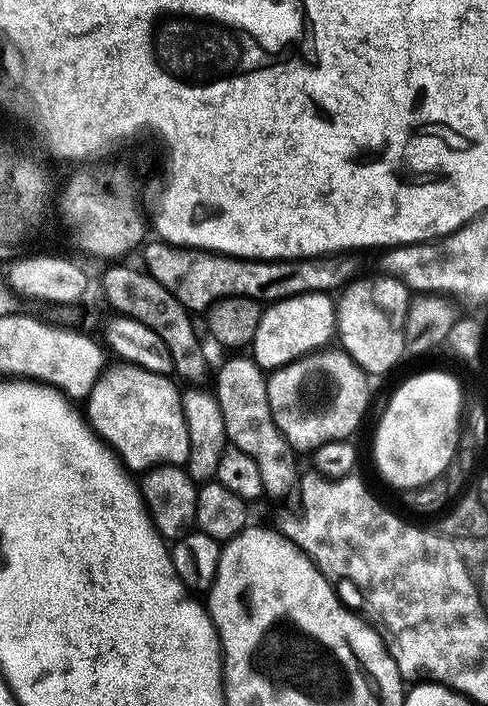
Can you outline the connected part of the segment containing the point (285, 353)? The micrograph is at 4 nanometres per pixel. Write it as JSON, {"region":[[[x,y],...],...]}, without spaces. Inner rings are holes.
{"region":[[[308,292],[269,303],[264,308],[258,334],[254,334],[250,345],[250,355],[260,368],[275,370],[301,356],[321,351],[333,343],[337,335],[336,306],[327,292]]]}

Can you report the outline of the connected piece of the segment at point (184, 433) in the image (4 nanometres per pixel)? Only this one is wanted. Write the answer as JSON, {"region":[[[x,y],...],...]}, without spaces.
{"region":[[[121,363],[119,367],[105,371],[86,398],[86,419],[96,435],[133,474],[144,474],[164,465],[187,465],[190,434],[182,414],[177,381],[172,376],[137,368],[135,364]]]}

